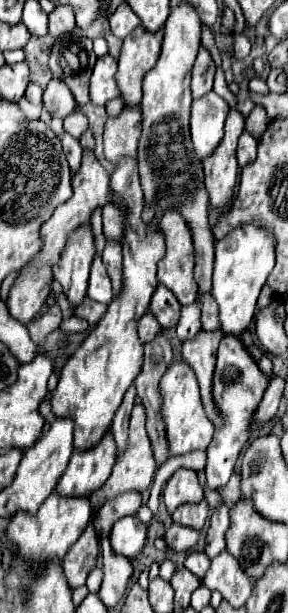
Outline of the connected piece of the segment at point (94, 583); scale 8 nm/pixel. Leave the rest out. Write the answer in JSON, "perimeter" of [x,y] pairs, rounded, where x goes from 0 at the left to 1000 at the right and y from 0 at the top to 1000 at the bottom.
{"perimeter":[[[333,925],[313,933],[313,940],[306,940],[306,949],[299,949],[299,956],[306,956],[306,962],[313,962],[319,969],[333,969],[333,966],[340,966],[340,959],[347,959],[354,943],[358,931],[351,927]]]}

